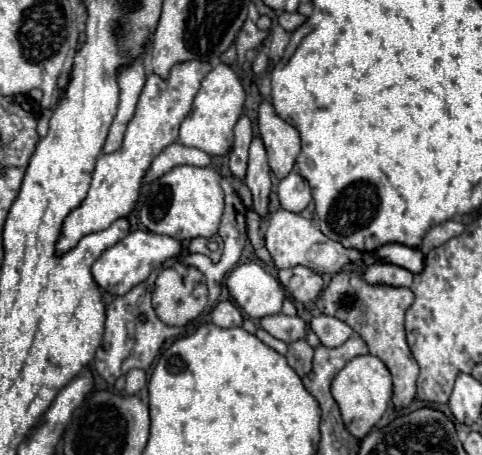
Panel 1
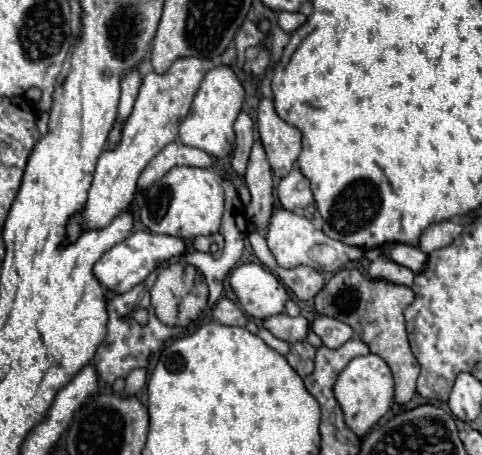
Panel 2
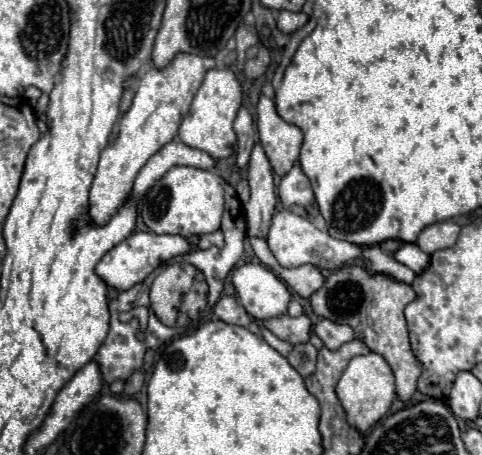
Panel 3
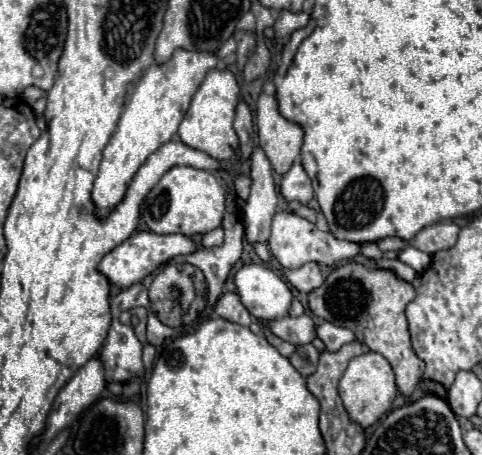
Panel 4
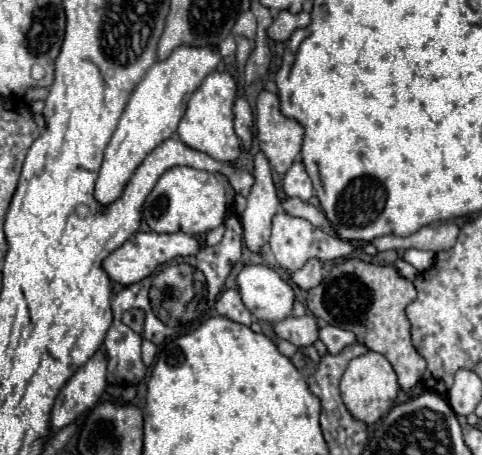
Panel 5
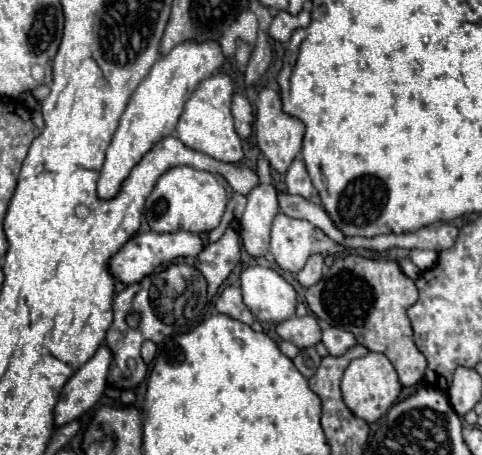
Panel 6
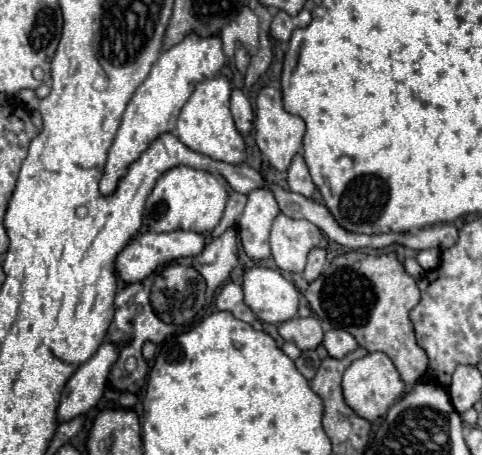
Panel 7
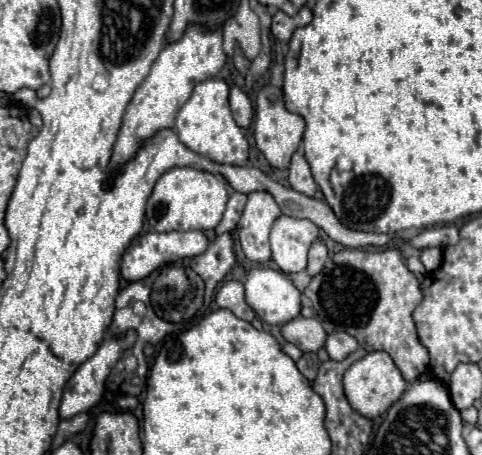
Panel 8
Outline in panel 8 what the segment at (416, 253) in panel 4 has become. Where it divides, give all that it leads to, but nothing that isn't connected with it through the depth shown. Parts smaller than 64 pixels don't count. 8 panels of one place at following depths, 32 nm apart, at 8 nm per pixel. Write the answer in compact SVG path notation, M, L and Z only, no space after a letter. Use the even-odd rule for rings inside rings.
M426 248L426 250L422 250L422 254L420 254L420 262L424 264L424 268L426 268L428 272L436 270L436 268L440 266L440 260L442 260L442 250L440 250L440 248Z

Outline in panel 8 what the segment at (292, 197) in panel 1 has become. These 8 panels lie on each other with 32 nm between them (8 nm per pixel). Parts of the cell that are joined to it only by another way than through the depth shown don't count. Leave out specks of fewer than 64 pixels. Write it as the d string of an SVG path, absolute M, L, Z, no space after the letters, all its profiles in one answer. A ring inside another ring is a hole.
M296 152L292 156L292 164L288 168L288 182L290 182L292 190L302 192L306 196L314 196L316 190L318 190L314 178L310 174L310 166L308 166L306 158L300 152Z

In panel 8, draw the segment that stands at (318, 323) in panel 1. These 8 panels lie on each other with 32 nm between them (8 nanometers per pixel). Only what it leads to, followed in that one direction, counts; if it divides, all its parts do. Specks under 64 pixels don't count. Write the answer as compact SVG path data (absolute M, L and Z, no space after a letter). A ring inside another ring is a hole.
M330 332L326 338L326 350L332 360L344 360L350 352L358 348L358 342L346 332Z

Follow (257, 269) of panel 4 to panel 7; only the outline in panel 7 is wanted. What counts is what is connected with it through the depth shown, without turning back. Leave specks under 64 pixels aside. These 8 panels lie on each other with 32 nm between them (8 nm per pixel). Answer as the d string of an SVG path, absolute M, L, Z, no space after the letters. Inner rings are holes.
M264 266L248 268L242 276L244 302L260 322L280 324L298 312L300 294L278 270Z

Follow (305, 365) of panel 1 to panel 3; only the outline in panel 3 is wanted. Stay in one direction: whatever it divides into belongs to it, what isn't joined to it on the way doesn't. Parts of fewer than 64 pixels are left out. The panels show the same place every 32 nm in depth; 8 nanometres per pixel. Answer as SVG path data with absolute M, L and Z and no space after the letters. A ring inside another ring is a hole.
M310 342L296 344L288 354L288 362L300 376L310 376L316 368L316 354L318 350Z

